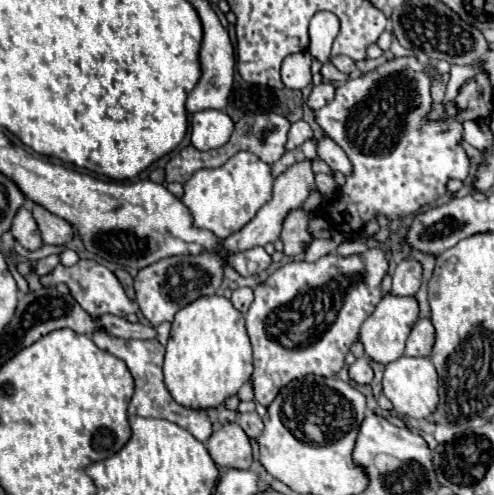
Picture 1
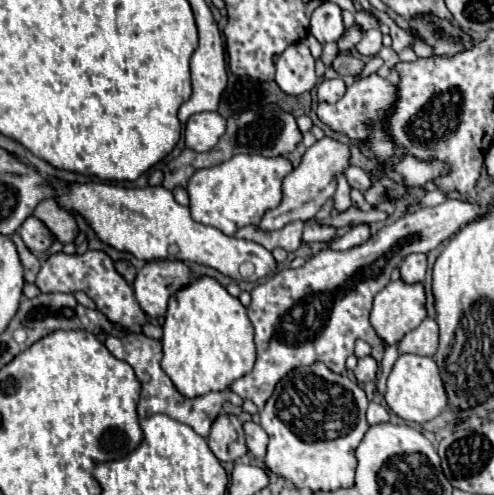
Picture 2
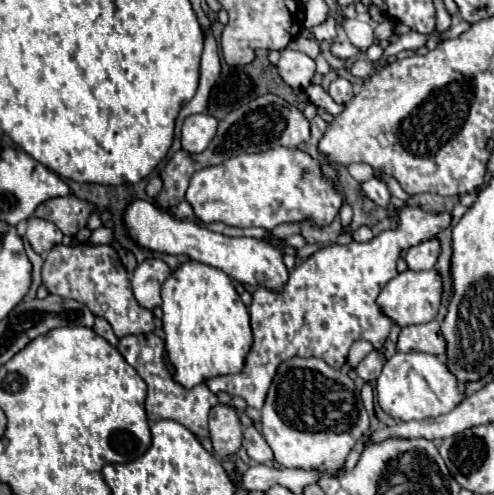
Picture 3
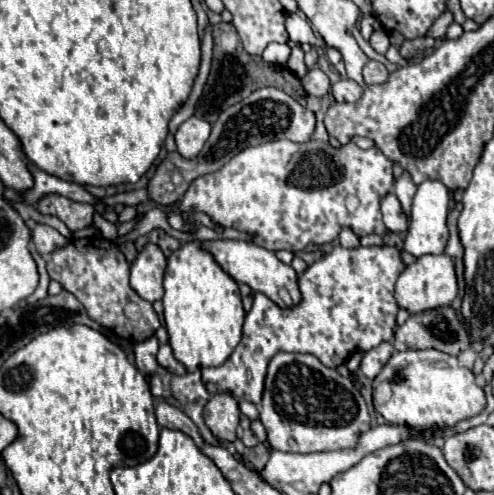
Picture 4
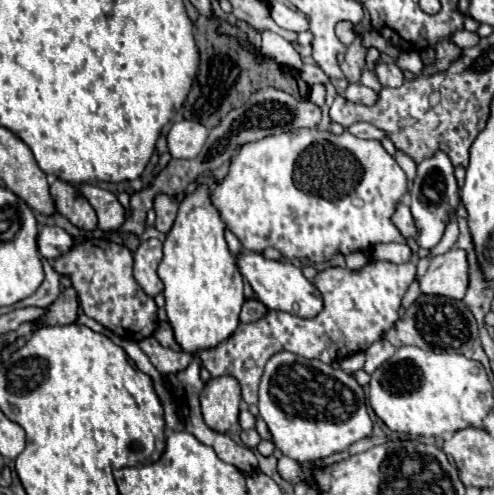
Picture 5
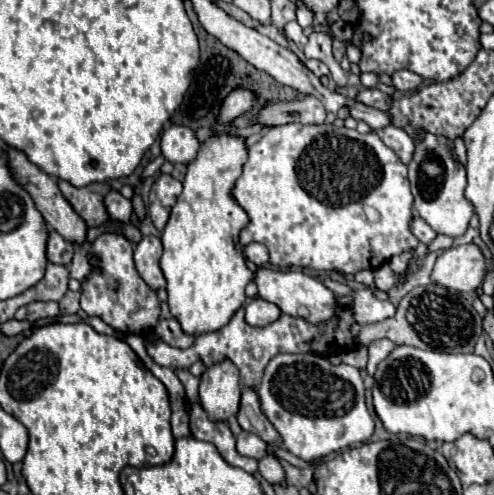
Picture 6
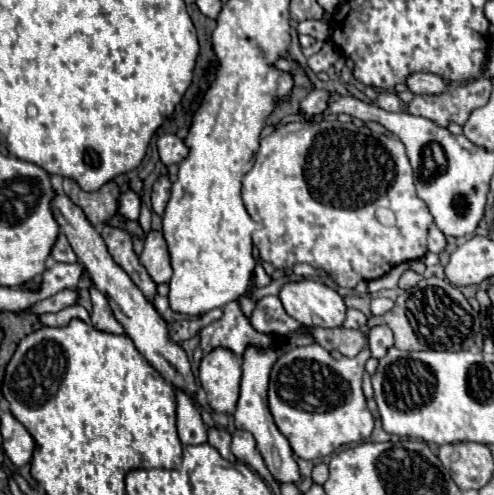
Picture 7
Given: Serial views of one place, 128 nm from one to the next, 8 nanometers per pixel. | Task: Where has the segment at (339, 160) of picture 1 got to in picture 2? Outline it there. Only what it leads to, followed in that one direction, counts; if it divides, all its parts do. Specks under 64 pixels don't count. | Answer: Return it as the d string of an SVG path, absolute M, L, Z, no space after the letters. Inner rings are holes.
M350 166L350 168L346 170L346 178L348 178L350 186L356 188L356 190L360 190L360 192L366 192L366 190L372 186L370 176L368 176L364 170L356 168L356 166Z

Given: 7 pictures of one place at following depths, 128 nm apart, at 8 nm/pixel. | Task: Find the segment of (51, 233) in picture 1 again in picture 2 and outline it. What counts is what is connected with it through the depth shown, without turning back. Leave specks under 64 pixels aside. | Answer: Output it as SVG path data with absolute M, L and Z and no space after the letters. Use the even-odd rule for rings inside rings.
M54 198L42 200L42 202L36 206L34 216L40 218L40 220L54 232L54 236L56 236L62 244L72 242L72 240L78 236L78 232L80 232L74 214L68 212L68 210L64 210L64 208L60 208Z

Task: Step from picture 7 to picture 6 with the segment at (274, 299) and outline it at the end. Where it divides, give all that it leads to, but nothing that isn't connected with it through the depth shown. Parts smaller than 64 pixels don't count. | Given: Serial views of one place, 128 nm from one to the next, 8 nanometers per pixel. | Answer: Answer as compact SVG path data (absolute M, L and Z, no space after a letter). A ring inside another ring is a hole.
M256 296L246 304L246 322L250 326L268 326L276 322L280 316L282 316L282 310L276 304L262 300L260 296Z

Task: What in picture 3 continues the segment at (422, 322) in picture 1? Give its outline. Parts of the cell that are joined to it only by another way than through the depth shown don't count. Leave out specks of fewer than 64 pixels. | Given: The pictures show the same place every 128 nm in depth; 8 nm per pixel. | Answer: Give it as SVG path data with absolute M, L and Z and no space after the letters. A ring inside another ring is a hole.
M432 320L428 324L404 326L398 336L398 352L428 352L444 356L446 344L440 332L440 322Z

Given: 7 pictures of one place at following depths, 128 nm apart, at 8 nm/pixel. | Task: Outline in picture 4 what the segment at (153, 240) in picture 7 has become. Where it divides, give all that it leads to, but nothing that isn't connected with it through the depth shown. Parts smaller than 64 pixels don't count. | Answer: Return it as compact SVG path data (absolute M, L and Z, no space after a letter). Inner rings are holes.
M148 242L132 262L132 274L130 274L130 286L148 302L162 300L162 276L166 268L166 258L160 250L156 250L156 244Z

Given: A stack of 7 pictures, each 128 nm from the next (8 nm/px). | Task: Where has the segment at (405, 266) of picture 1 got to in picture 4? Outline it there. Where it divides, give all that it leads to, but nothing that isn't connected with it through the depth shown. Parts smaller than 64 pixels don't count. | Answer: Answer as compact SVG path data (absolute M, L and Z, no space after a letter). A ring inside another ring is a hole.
M424 180L418 186L418 192L412 202L412 212L410 212L410 228L404 240L406 252L410 252L416 258L424 254L444 252L444 246L448 242L448 226L446 226L448 204L450 204L450 190L444 184L440 184L440 180Z

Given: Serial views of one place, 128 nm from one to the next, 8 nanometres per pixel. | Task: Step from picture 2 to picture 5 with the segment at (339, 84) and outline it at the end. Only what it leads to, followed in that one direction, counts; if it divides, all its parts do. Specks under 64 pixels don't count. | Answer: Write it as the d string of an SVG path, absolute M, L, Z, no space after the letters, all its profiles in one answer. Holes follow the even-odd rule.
M348 84L346 92L344 92L344 98L350 100L350 102L358 102L358 104L364 104L364 106L372 106L376 104L378 100L378 92L362 86L362 84Z

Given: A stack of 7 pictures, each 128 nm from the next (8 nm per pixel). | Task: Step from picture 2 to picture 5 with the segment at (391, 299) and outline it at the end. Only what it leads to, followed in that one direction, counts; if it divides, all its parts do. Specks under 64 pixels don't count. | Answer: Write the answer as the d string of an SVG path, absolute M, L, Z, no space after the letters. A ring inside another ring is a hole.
M452 248L442 256L434 256L428 272L420 280L420 290L424 294L448 296L462 300L468 288L468 260L466 252Z

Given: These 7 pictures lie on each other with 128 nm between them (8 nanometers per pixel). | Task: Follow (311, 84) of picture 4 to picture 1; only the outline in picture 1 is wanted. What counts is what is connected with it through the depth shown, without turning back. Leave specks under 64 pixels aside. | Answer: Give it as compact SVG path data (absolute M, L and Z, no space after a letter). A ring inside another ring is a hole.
M394 58L382 66L378 66L376 70L360 76L360 78L350 78L348 82L344 82L340 88L336 88L336 98L332 102L328 102L324 108L316 110L316 122L320 124L320 128L326 132L326 136L330 136L350 158L352 166L354 166L354 172L352 176L346 180L346 184L340 188L338 196L326 204L326 208L322 208L322 212L326 216L330 216L334 228L342 234L354 234L354 232L360 232L364 228L366 222L370 220L376 220L378 214L384 214L388 218L400 218L400 216L406 216L406 214L416 214L422 206L434 202L438 196L446 194L446 182L448 178L458 178L458 180L466 180L468 176L468 170L470 170L470 162L468 162L468 156L462 148L462 124L458 124L456 120L440 120L440 122L426 122L424 116L428 114L430 110L430 104L432 104L432 96L430 96L430 76L434 76L434 68L430 64L422 64L418 62L416 58Z

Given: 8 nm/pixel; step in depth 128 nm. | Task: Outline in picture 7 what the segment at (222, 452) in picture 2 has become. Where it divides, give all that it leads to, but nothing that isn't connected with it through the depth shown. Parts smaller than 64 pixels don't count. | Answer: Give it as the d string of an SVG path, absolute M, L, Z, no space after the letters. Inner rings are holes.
M214 348L202 358L198 378L208 394L208 404L216 412L234 412L238 402L240 376L240 358L234 352L228 352L228 348Z

